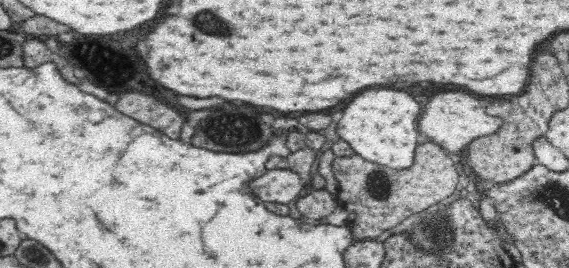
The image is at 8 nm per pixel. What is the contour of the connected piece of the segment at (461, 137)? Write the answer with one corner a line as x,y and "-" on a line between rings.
441,92
431,96
423,116
419,118
419,130
427,134
431,142
439,145
445,153
456,152
458,155
473,139
496,133
502,124
503,119
489,116
485,112
485,106
479,98
465,92

